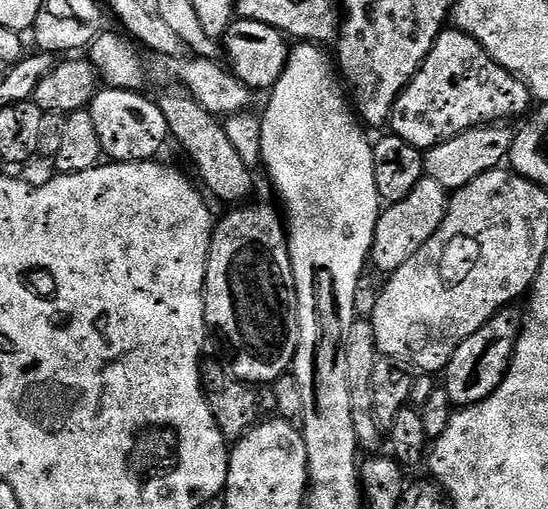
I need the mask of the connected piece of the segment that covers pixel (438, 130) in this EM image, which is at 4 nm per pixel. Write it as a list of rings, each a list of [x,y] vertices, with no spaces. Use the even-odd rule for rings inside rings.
[[[446,27],[437,36],[433,49],[411,79],[411,83],[399,95],[393,105],[391,129],[394,134],[416,149],[433,149],[452,137],[458,137],[463,131],[477,129],[480,125],[492,126],[494,123],[509,123],[512,117],[524,118],[530,112],[531,94],[525,83],[511,71],[507,71],[480,45],[471,35],[462,29]]]

